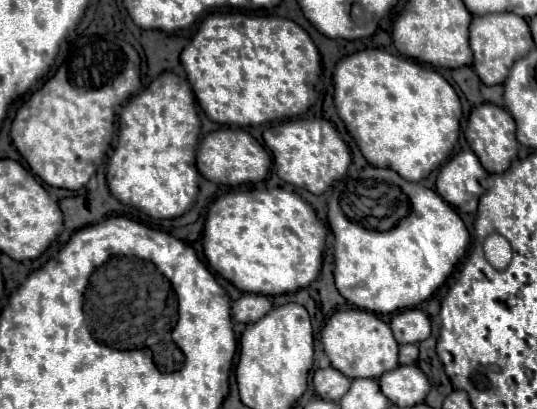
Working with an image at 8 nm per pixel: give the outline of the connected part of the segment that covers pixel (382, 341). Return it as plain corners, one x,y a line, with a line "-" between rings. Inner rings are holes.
364,310
336,312
322,329
322,348
330,364
348,378
380,378
398,366
398,342
386,322

